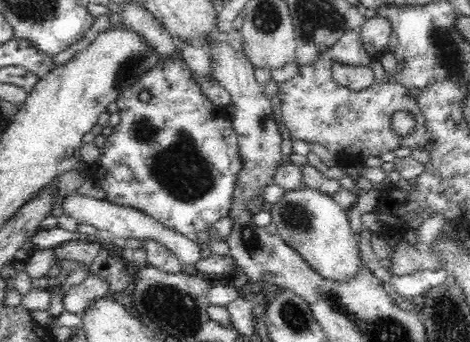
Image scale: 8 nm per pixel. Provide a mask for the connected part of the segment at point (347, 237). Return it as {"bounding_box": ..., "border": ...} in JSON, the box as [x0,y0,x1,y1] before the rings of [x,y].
{"bounding_box":[270,188,361,281],"border":[[[311,188],[293,189],[285,191],[280,201],[277,201],[270,210],[272,223],[277,227],[277,234],[281,239],[297,250],[297,253],[313,268],[315,272],[323,275],[323,278],[334,279],[334,281],[345,281],[351,275],[357,273],[360,267],[361,257],[359,256],[359,246],[357,234],[349,226],[348,213],[335,199],[331,198],[319,190]]]}

